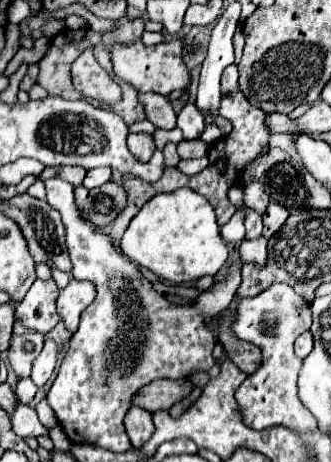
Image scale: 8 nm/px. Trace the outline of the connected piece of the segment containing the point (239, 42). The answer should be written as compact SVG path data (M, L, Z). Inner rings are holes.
M238 25L236 29L238 30L235 32L233 36L233 47L235 58L237 58L237 65L238 65L242 58L243 48L245 45L245 38L243 35L242 26Z

